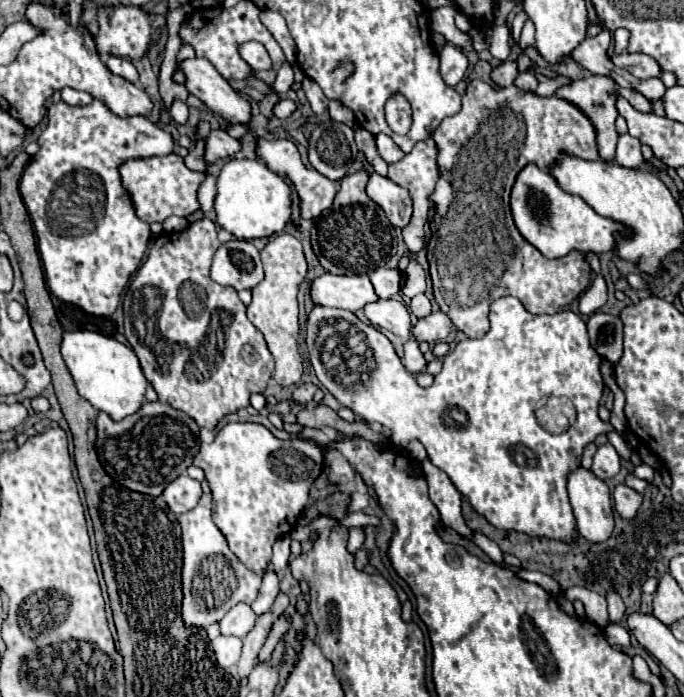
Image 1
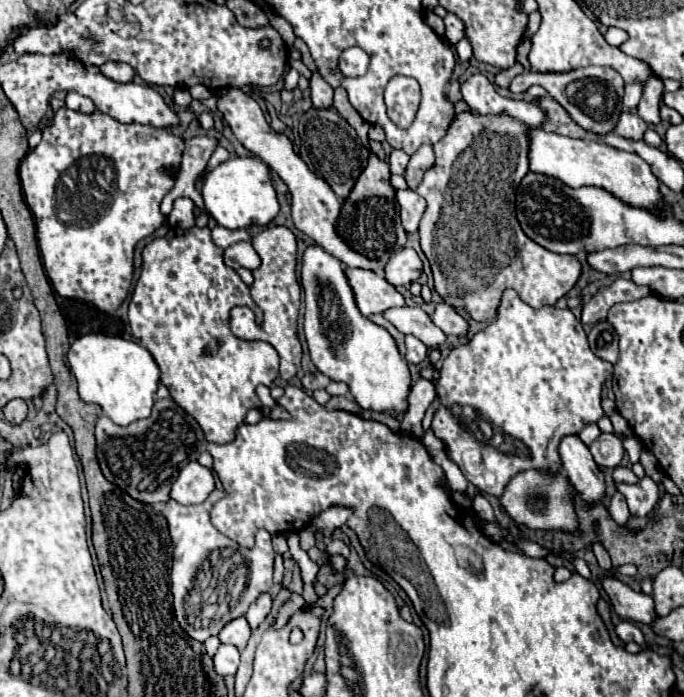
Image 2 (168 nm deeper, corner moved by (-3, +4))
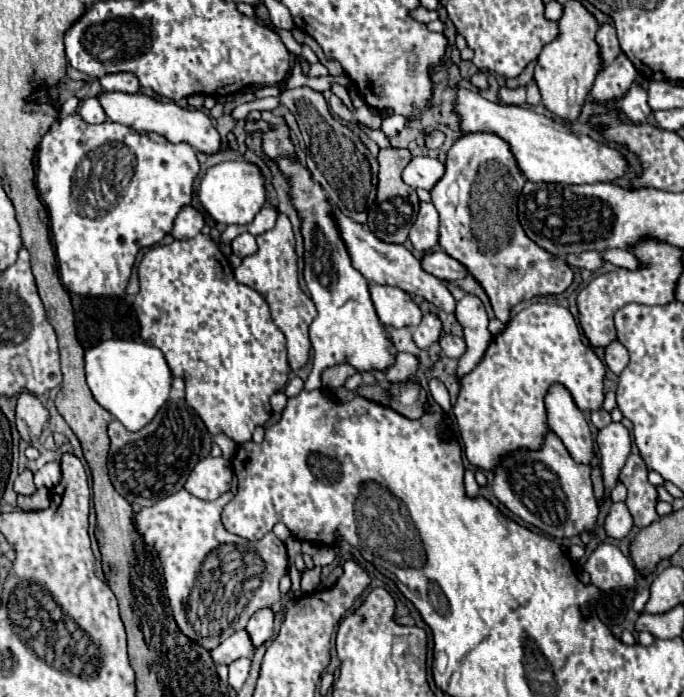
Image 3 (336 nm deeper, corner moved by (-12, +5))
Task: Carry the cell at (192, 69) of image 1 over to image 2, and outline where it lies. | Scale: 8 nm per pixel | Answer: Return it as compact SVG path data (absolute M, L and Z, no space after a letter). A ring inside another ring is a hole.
M237 91L231 97L221 99L219 101L219 111L223 113L225 121L229 123L233 135L243 143L243 147L247 147L251 153L259 155L285 181L285 185L291 191L293 223L295 223L295 227L299 231L307 233L317 245L321 245L327 253L331 253L333 257L343 261L347 267L361 267L361 269L369 269L369 271L383 271L387 259L369 259L369 257L353 251L347 245L347 241L337 233L337 219L339 219L339 213L341 213L341 201L331 191L331 187L327 187L327 183L323 183L323 179L319 179L317 175L311 175L309 167L299 159L299 155L293 153L291 141L285 135L279 135L279 133L275 133L269 127L269 123L265 121L259 105L249 95Z

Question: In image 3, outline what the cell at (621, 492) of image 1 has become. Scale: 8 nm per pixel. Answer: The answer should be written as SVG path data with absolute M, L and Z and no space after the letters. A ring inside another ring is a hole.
M614 502L610 506L610 512L604 522L606 534L612 538L624 538L624 536L628 536L632 526L634 526L634 522L632 522L632 514L630 514L626 502Z

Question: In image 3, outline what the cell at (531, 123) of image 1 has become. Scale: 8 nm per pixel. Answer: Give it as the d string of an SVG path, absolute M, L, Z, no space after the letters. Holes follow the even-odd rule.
M462 134L446 154L446 172L430 190L432 204L440 214L440 248L456 258L468 274L484 288L490 298L492 310L500 322L508 322L510 310L536 296L556 296L562 294L574 280L574 270L564 262L564 256L552 256L548 250L536 246L526 234L518 220L518 190L526 184L524 174L516 166L516 158L512 158L512 150L508 142L504 142L498 134Z

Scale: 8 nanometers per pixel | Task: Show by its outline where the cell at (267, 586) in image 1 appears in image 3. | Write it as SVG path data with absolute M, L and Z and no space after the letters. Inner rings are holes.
M264 608L264 610L258 610L250 620L248 620L248 634L254 642L254 648L264 644L270 636L272 636L272 624L274 624L274 612L272 608Z

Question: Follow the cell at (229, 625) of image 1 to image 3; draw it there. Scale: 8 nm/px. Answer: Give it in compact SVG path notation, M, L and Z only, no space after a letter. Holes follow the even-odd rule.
M238 630L230 638L226 638L216 650L212 650L212 658L220 664L230 664L236 658L252 656L252 654L254 654L254 646L252 646L252 640L248 638L246 630Z

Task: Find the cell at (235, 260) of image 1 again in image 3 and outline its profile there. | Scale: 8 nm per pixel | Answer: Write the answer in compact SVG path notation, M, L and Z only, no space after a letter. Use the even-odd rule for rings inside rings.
M240 234L230 246L238 258L246 258L248 254L256 254L256 250L258 250L256 238L252 234Z

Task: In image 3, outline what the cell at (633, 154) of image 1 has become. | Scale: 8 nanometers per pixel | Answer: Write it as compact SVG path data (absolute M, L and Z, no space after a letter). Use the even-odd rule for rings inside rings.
M632 84L632 88L626 92L626 96L620 100L620 110L624 112L626 120L632 124L644 124L648 114L652 112L648 106L646 90L638 84Z

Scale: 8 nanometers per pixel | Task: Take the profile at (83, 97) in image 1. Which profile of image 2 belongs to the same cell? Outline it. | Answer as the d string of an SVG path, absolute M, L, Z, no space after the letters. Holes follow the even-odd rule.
M71 91L71 93L67 95L65 103L67 103L69 109L79 111L79 113L85 113L85 115L91 115L91 113L95 111L95 103L91 103L91 99L87 99L87 97L83 97L83 95L75 93L75 91Z

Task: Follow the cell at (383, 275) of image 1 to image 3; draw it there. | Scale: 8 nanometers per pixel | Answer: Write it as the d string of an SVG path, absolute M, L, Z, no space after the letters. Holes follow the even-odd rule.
M432 250L432 252L424 254L420 264L422 264L424 272L428 272L440 280L458 280L458 278L466 276L466 268L442 250Z

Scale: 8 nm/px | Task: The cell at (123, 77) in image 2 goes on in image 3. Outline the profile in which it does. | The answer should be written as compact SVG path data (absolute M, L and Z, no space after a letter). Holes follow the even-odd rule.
M120 72L120 74L106 74L100 78L100 86L104 90L118 90L118 92L138 92L140 82L136 74L132 72Z

